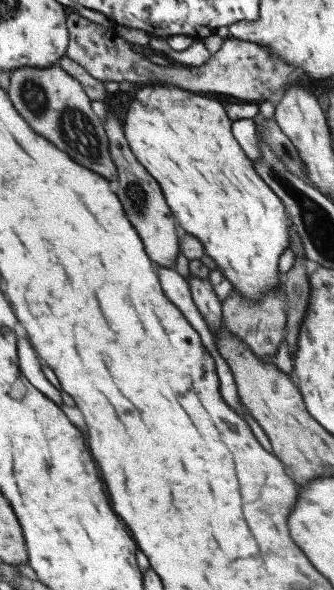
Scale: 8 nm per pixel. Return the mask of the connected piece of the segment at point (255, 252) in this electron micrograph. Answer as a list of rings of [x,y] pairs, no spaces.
[[[147,83],[144,87],[137,88],[131,94],[132,101],[127,107],[122,122],[123,137],[132,151],[136,161],[148,171],[148,174],[158,183],[164,201],[171,210],[172,217],[175,219],[175,224],[180,233],[185,233],[196,237],[204,245],[204,254],[208,255],[215,263],[216,269],[221,270],[224,276],[231,282],[232,289],[239,292],[243,297],[250,300],[258,300],[267,292],[270,292],[275,286],[281,287],[282,276],[278,270],[278,259],[281,252],[288,249],[288,223],[289,217],[286,215],[286,210],[282,202],[275,196],[275,193],[269,189],[269,186],[255,173],[251,167],[251,161],[245,156],[245,152],[240,149],[240,146],[235,142],[231,135],[230,125],[231,120],[227,119],[224,107],[204,96],[199,96],[196,93],[181,89],[179,86],[162,83]]]

